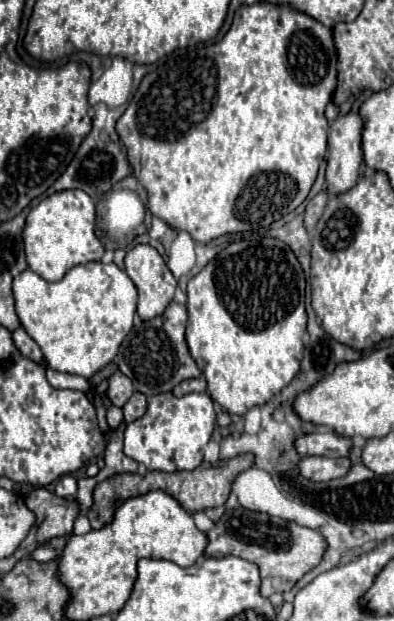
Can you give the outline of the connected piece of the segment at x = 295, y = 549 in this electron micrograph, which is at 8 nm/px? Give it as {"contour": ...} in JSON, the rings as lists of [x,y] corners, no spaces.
{"contour":[[[243,507],[227,509],[215,527],[207,533],[205,557],[241,557],[259,567],[261,573],[261,595],[269,597],[273,593],[283,593],[291,589],[307,571],[311,571],[323,557],[323,549],[327,543],[319,531],[301,527],[293,521],[285,521],[281,517],[271,517],[267,513],[247,511]]]}

